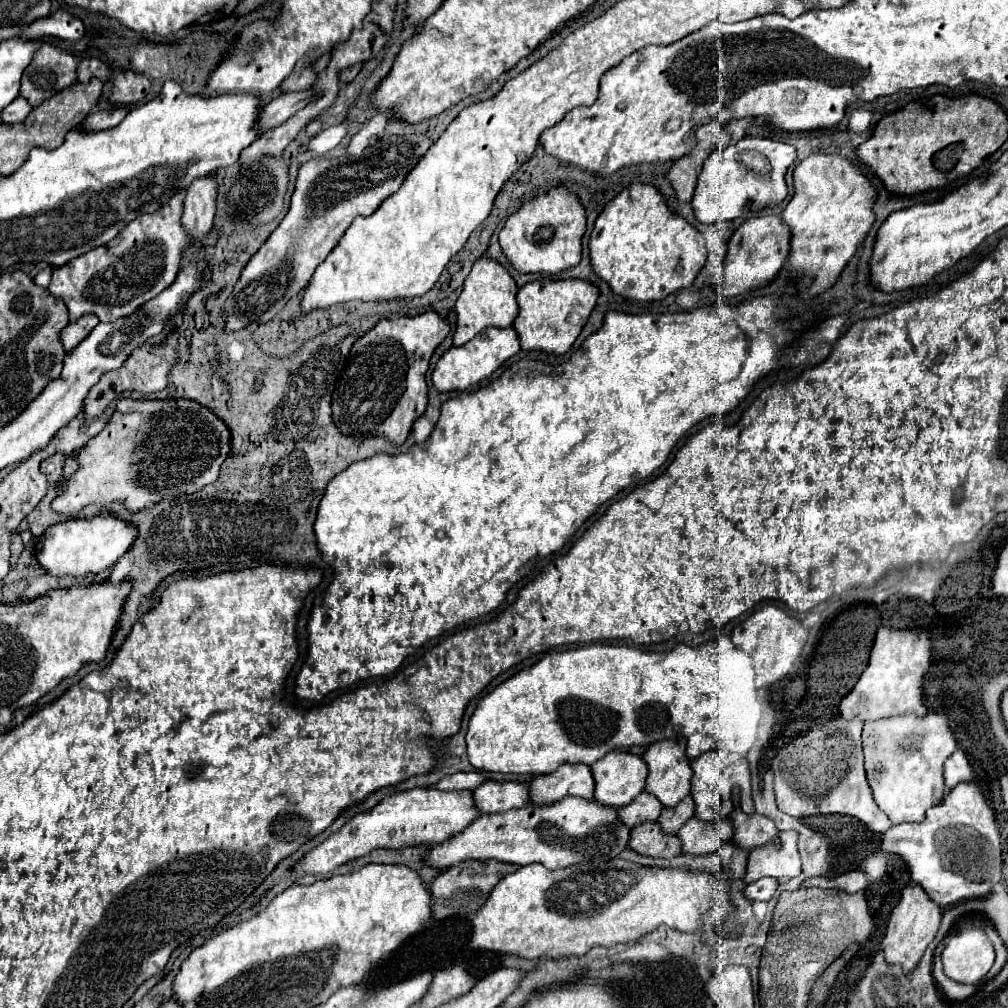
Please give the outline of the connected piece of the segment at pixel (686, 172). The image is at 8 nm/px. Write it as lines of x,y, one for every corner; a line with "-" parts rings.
698,128
698,144
696,148
676,160
676,164
670,168
668,178
676,190
676,196
680,202
690,202
694,196
694,188
698,182
698,174
704,166
704,160
712,154
712,142
708,138
708,128

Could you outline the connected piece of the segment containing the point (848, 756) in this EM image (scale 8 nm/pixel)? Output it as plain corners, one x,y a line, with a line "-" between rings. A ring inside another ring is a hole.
836,718
812,726
808,732
780,748
772,758
774,792
778,808
794,818
812,814
848,814
860,820
872,832
884,832
892,824
876,806
866,782
862,758
862,722

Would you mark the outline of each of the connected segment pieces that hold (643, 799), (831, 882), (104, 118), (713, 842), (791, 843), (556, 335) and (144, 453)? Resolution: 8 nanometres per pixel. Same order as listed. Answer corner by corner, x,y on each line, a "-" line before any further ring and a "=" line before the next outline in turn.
642,792
642,794
638,794
636,800
632,800
630,804
626,804
618,810
618,818
628,828
634,828
644,822
654,822
660,816
660,810
662,810
662,804
658,802
658,798
=
852,870
852,872
844,872
836,878
812,878
812,886
818,888
836,888
836,890
844,890
844,892
858,892
864,890
868,886
866,874
860,870
=
110,108
110,110
98,110
86,116
82,126
88,126
88,130
104,130
112,128
118,122
122,122
126,116
126,108
=
690,818
676,836
682,842
682,854
712,854
720,848
720,838
714,832
714,824
700,822
696,818
=
778,832
774,842
760,848
752,848
748,854
744,882
754,882
764,876
778,880
798,876
802,872
802,862
796,844
796,832
=
542,278
522,286
516,296
520,314
514,320
522,350
544,350
550,354
566,354
572,348
578,334
582,332
582,326
586,324
592,308
596,306
598,294
600,290
594,284
580,278
570,280
=
120,398
114,416
106,428
88,440
88,444
76,456
78,470
66,480
64,492
52,502
52,508
60,514
76,518
86,506
108,508
112,502
120,502
126,510
138,512
160,500
172,500
182,494
192,494
212,484
220,476
220,466
230,454
232,434
224,420
220,420
210,408
186,400
132,400

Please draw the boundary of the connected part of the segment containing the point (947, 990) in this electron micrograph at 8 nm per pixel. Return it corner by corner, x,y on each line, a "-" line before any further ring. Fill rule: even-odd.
940,942
938,946
936,946
936,950
934,950
934,978
936,978
936,982
938,982
938,986
942,988
942,992
948,996
948,1000
952,1000
952,1002
962,1002
962,1000
966,1000
966,998
970,998
974,992
976,992
976,986
972,984
972,986
964,986
964,984
960,984
960,982
952,982
944,972
942,972
942,958
940,958
940,954
942,954
942,948
944,948
944,944

